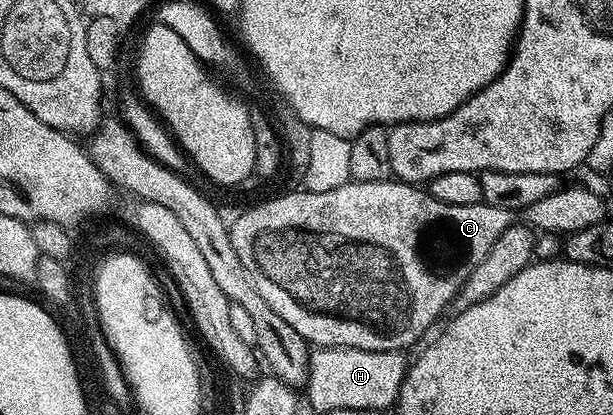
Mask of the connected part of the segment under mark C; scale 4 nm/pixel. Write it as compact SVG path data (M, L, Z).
M383 181L381 183L356 183L348 182L340 185L340 189L328 189L328 193L312 193L305 189L290 191L287 195L278 195L251 211L246 211L235 223L229 224L232 249L236 251L236 257L240 257L240 265L248 273L256 293L280 313L296 333L306 340L307 344L314 347L351 347L352 349L364 349L365 351L400 351L405 352L438 318L442 310L449 303L457 300L458 292L468 281L472 269L488 257L488 249L496 245L496 237L504 233L512 225L512 212L508 208L496 208L484 202L476 205L448 205L444 201L436 201L429 190L413 183L401 181Z

